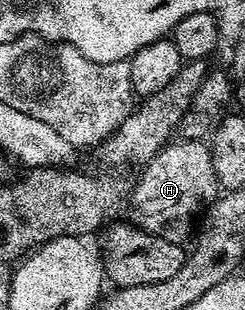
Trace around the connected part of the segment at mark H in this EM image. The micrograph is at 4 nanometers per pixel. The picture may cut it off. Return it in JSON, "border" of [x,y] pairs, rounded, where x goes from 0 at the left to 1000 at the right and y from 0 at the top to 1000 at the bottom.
{"border":[[[710,448],[657,474],[637,497],[571,545],[576,571],[551,581],[522,635],[527,684],[539,719],[563,735],[600,742],[600,755],[633,755],[649,768],[682,768],[682,781],[751,790],[755,771],[784,765],[796,726],[837,674],[869,655],[894,619],[886,565],[869,548],[869,503],[853,494],[853,468],[837,452]]]}

